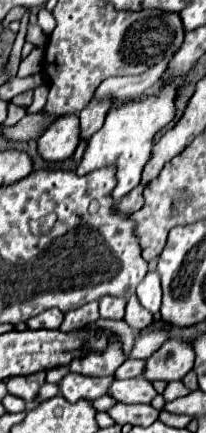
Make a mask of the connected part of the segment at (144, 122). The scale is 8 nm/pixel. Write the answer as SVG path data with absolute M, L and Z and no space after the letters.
M177 76L177 78L163 78L159 84L159 90L155 94L143 96L143 98L133 98L129 102L117 104L107 112L105 124L101 130L97 130L87 144L85 156L81 164L77 166L77 174L89 174L101 166L117 166L117 186L113 190L115 200L121 200L127 192L131 192L139 180L145 164L151 158L153 150L153 138L155 134L165 128L173 118L175 118L175 98L183 86L189 84L187 76Z

